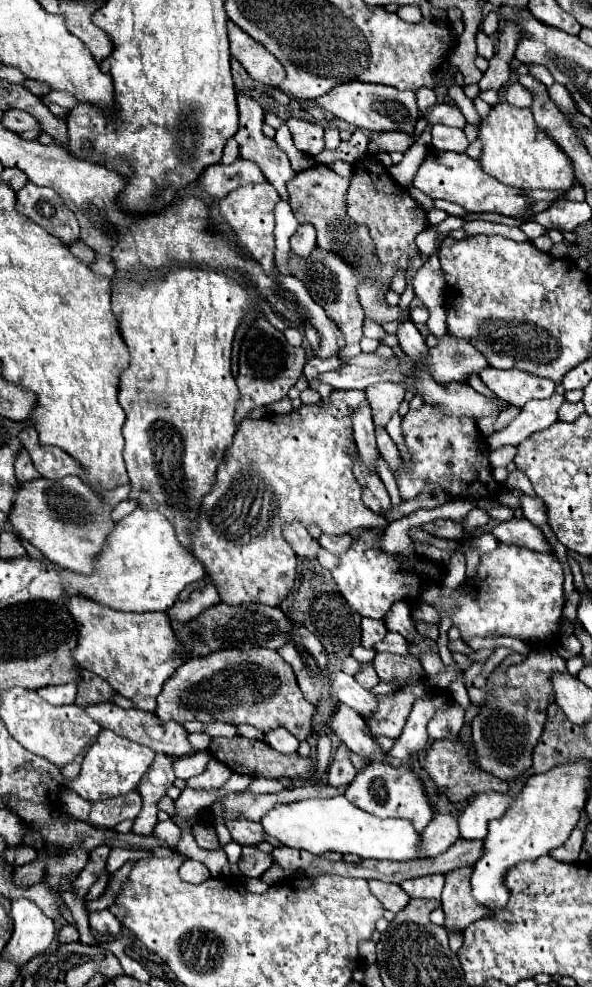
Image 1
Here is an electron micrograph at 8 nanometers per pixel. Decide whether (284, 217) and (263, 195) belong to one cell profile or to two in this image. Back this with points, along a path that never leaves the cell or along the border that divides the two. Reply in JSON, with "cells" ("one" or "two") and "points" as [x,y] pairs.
{"cells":"two","points":[[276,268],[274,260],[276,245],[275,238],[273,235],[273,231],[275,228],[274,208],[275,205],[280,201],[280,199]]}

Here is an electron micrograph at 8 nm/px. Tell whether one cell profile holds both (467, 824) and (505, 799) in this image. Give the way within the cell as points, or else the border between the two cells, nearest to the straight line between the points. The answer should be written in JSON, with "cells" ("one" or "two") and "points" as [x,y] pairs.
{"cells":"one","points":[[480,810]]}

